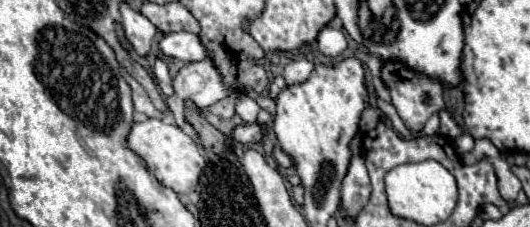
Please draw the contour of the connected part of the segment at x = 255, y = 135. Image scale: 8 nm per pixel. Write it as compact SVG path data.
M240 125L232 131L232 137L234 137L234 141L238 141L242 145L252 145L252 143L260 141L262 131L260 131L260 125Z

